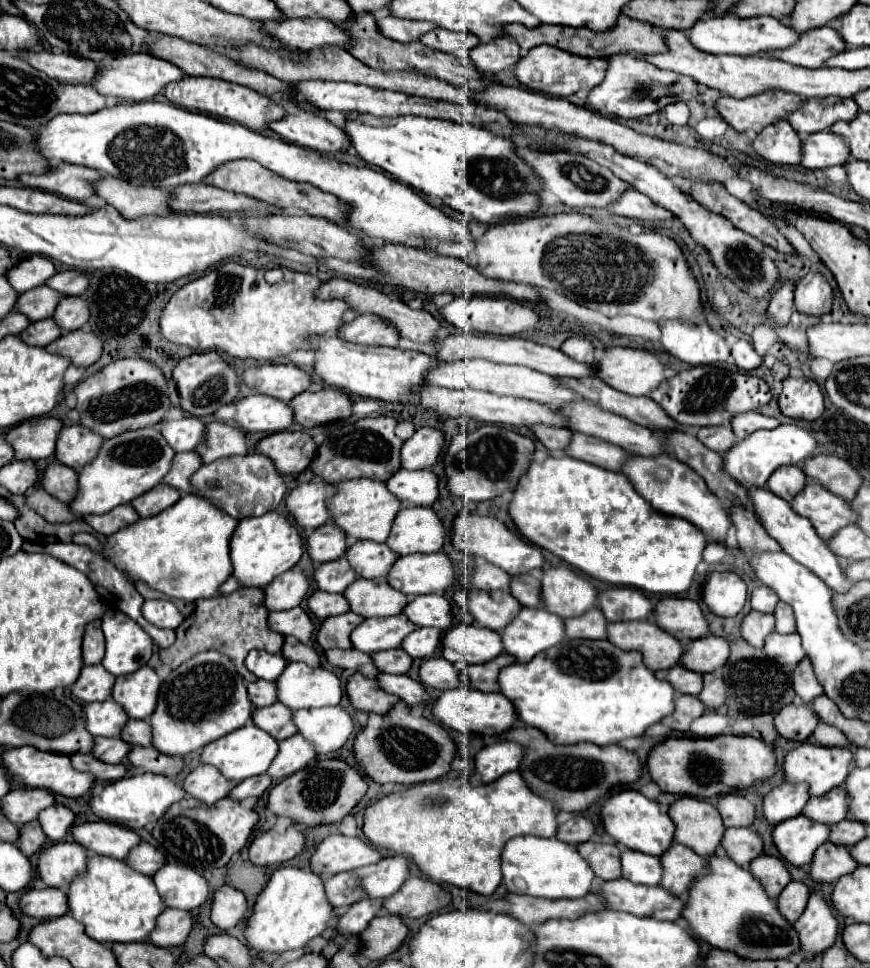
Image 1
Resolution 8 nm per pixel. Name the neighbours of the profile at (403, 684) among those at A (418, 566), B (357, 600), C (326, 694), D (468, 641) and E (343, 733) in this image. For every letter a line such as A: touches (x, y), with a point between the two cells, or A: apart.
A: apart
B: apart
C: apart
D: apart
E: apart

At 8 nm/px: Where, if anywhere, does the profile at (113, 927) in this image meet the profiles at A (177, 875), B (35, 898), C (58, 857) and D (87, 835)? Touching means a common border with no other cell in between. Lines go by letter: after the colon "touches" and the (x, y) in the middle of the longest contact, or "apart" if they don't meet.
A: touches (157, 892)
B: touches (67, 901)
C: touches (78, 873)
D: touches (107, 856)

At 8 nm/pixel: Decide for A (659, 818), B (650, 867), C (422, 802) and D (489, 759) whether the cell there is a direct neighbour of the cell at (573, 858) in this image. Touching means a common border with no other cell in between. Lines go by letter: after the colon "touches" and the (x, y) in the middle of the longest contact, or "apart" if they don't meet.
A: apart
B: apart
C: touches (511, 838)
D: apart

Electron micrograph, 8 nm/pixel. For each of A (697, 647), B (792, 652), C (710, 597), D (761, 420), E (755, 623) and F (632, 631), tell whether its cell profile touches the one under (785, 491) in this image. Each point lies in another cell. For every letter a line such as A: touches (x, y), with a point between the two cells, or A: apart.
A: apart
B: apart
C: apart
D: apart
E: apart
F: apart

